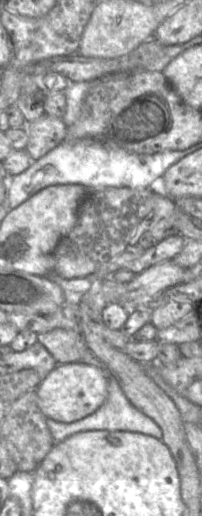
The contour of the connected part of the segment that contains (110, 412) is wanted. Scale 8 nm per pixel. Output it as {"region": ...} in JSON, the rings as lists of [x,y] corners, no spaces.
{"region":[[[109,375],[109,392],[105,402],[92,414],[71,423],[58,422],[47,418],[47,426],[54,440],[54,445],[68,437],[85,431],[107,430],[107,431],[130,431],[142,433],[162,440],[160,427],[143,412],[134,407],[123,393],[116,378]]]}

